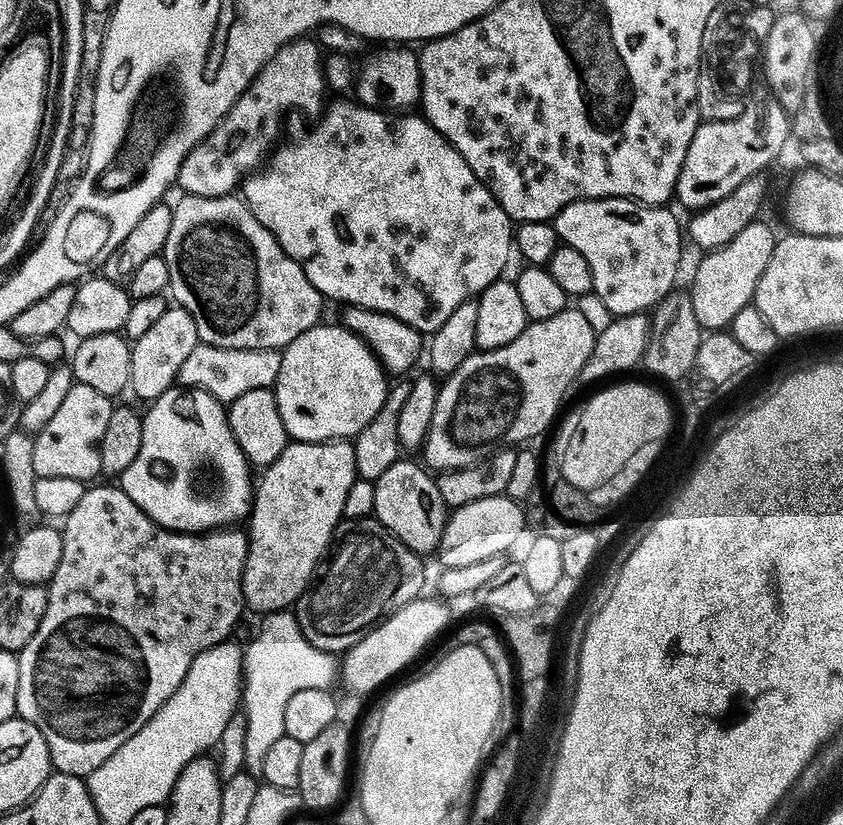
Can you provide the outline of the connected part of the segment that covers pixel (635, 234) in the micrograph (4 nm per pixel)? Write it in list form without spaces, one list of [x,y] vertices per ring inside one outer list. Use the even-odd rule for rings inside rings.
[[[585,200],[572,203],[552,224],[557,230],[559,241],[565,247],[580,251],[587,256],[596,254],[610,262],[614,276],[610,292],[604,298],[604,304],[616,318],[649,313],[658,307],[677,289],[676,283],[680,280],[677,269],[684,260],[682,238],[678,235],[680,220],[672,212],[671,207],[648,208],[644,205],[631,205],[627,208],[629,209],[625,214],[620,214],[612,200]]]

